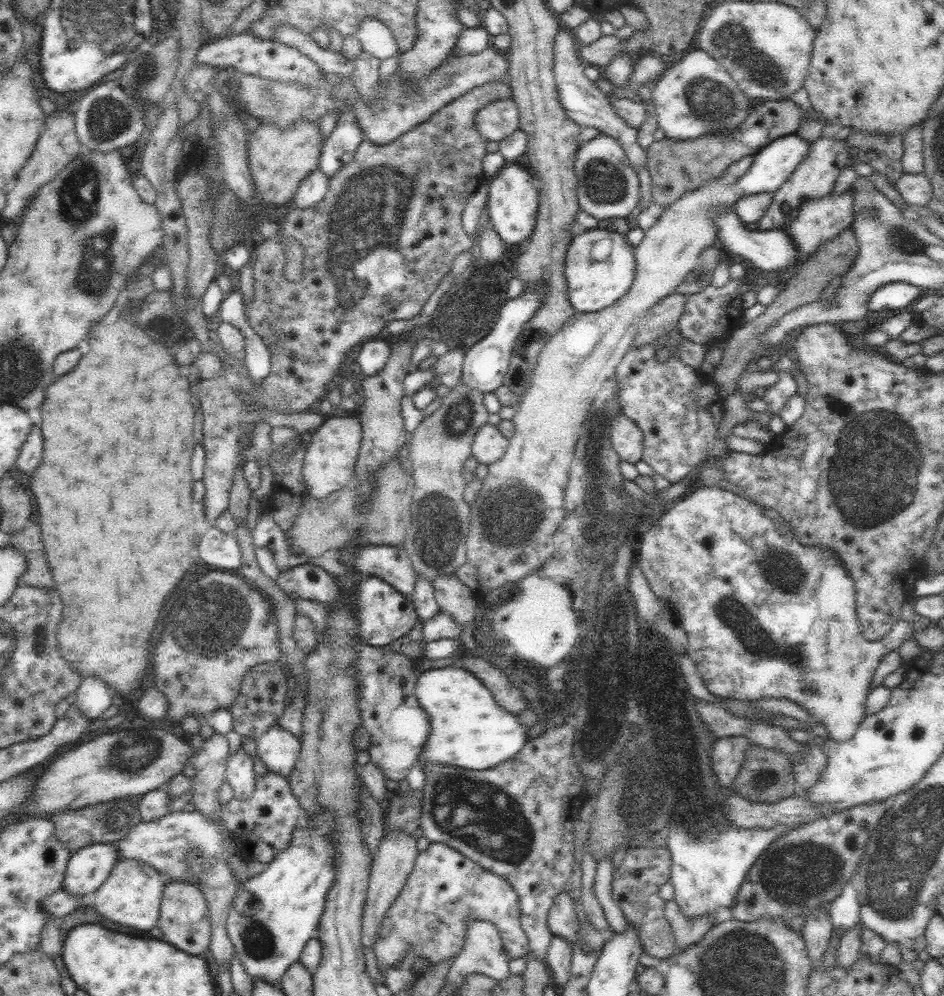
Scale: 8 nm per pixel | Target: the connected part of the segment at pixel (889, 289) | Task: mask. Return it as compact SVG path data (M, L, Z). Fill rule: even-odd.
M906 281L890 282L870 295L868 310L876 310L876 312L896 308L907 310L923 293L922 288Z

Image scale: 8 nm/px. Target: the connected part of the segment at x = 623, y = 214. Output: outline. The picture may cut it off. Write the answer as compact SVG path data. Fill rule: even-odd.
M606 133L585 142L576 152L574 172L578 177L579 208L600 220L626 218L639 206L639 176L636 174L622 143Z

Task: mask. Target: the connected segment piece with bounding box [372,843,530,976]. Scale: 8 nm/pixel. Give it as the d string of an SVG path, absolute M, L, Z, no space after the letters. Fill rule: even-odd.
M431 843L424 852L419 852L405 886L380 924L379 938L372 946L378 970L383 972L397 967L409 948L413 948L417 955L417 976L423 967L458 956L472 919L496 925L509 959L526 958L530 952L529 941L521 925L521 916L518 893L502 876L480 867L475 860L449 845Z

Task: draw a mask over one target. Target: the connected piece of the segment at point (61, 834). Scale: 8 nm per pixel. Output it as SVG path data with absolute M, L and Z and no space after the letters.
M130 797L121 800L110 800L101 804L86 805L81 810L66 810L56 812L48 817L54 823L55 834L70 852L75 853L83 845L117 843L142 823L142 816L138 804L134 804Z

